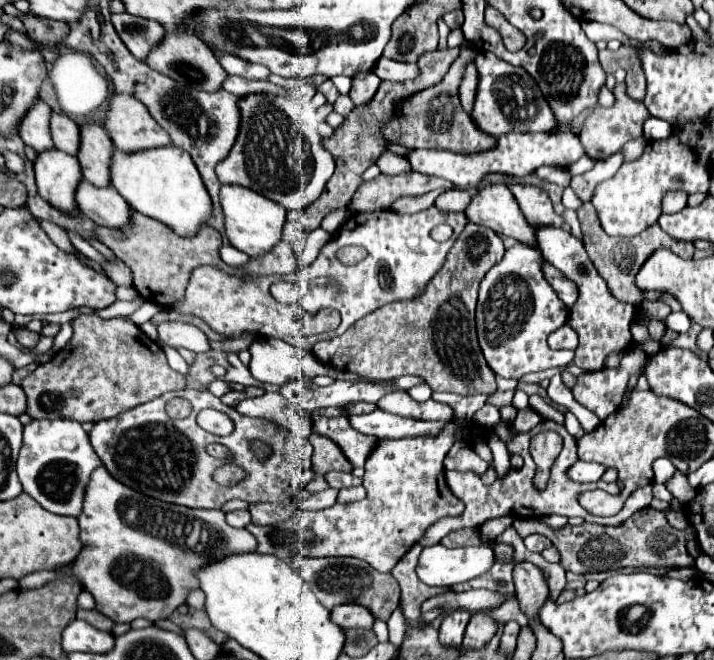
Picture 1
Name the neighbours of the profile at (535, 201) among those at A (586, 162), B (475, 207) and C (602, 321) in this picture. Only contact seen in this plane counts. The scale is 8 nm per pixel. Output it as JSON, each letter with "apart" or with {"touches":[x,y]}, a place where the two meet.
{"A":"apart","B":{"touches":[519,206]},"C":{"touches":[549,224]}}

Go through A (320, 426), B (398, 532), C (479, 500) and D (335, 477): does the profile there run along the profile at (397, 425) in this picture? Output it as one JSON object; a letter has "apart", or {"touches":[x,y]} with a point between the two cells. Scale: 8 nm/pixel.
{"A":{"touches":[357,430]},"B":{"touches":[414,435]},"C":"apart","D":"apart"}

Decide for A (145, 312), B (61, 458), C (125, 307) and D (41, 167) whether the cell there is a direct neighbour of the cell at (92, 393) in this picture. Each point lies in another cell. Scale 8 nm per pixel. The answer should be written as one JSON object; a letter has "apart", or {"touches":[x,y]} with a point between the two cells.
{"A":{"touches":[133,322]},"B":{"touches":[59,418]},"C":{"touches":[109,318]},"D":"apart"}

